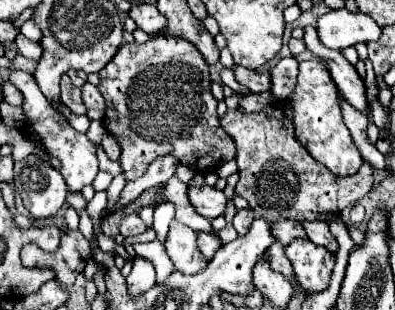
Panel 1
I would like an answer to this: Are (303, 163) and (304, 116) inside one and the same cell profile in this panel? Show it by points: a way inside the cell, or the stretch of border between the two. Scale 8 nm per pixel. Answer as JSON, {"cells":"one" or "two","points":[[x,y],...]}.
{"cells":"two","points":[[287,99],[290,107],[293,109],[294,133],[301,146],[306,148],[306,151],[319,164],[323,164],[335,176],[352,176],[357,172]]}

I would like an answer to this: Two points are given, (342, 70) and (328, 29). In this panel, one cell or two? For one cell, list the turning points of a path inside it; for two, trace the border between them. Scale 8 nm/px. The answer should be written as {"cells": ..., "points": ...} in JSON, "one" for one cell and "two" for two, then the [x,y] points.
{"cells":"two","points":[[315,26],[317,27],[317,32],[320,36],[321,42],[323,42],[323,44],[326,47],[342,51]]}

